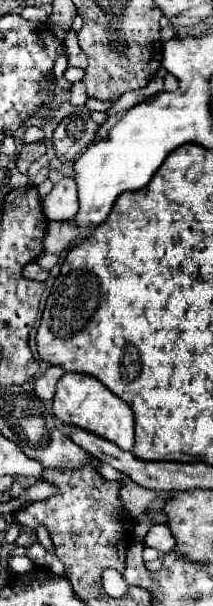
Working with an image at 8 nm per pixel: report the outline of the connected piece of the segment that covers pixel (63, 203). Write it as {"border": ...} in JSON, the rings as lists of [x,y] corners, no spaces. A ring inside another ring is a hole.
{"border":[[[62,178],[54,190],[44,198],[44,212],[48,220],[70,222],[78,212],[78,190],[74,178]]]}

